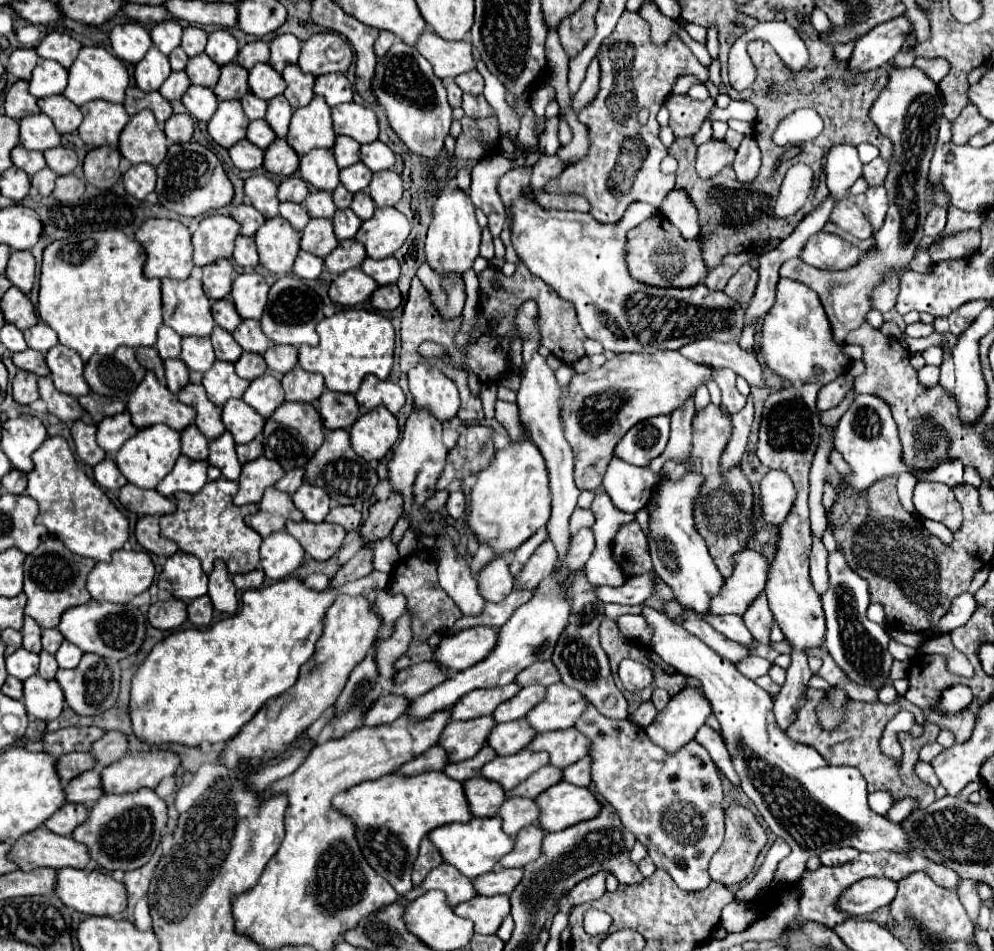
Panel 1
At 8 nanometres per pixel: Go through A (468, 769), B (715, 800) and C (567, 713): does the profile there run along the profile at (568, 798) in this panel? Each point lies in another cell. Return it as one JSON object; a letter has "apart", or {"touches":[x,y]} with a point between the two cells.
{"A":"apart","B":{"touches":[594,793]},"C":"apart"}

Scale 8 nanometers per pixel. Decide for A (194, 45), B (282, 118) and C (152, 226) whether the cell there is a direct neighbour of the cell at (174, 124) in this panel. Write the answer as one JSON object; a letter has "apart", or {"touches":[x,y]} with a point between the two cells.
{"A":"apart","B":"apart","C":"apart"}

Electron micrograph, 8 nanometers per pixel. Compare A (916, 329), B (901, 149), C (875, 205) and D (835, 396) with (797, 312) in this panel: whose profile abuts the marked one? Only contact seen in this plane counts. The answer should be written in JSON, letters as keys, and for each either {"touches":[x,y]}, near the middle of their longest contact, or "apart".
{"A":"apart","B":{"touches":[820,303]},"C":"apart","D":{"touches":[833,380]}}

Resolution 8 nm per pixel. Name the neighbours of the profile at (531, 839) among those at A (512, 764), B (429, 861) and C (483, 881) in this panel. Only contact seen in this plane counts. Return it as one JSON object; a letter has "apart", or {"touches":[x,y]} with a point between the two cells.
{"A":"apart","B":"apart","C":{"touches":[509,867]}}

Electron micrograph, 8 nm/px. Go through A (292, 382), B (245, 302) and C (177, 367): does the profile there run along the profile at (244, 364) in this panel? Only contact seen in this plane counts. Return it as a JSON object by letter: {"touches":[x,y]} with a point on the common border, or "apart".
{"A":"apart","B":"apart","C":"apart"}

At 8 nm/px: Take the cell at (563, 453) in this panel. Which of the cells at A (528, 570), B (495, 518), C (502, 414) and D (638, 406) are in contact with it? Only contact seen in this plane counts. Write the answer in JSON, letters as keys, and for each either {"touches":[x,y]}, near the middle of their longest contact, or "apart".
{"A":{"touches":[555,547]},"B":{"touches":[547,476]},"C":{"touches":[520,419]},"D":{"touches":[570,448]}}

